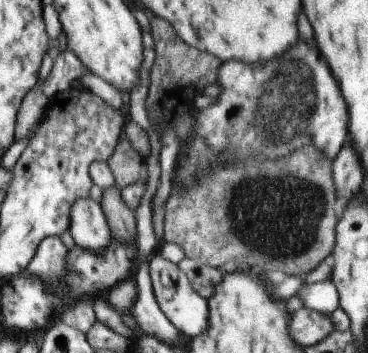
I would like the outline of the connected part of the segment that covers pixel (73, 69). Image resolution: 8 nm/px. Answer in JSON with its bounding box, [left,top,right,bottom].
[42,49,90,97]

